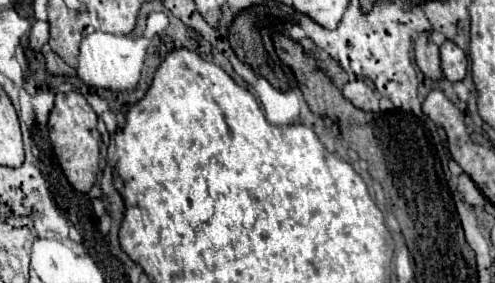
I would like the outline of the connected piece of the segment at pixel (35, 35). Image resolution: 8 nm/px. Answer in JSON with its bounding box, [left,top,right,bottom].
[30,20,50,52]

